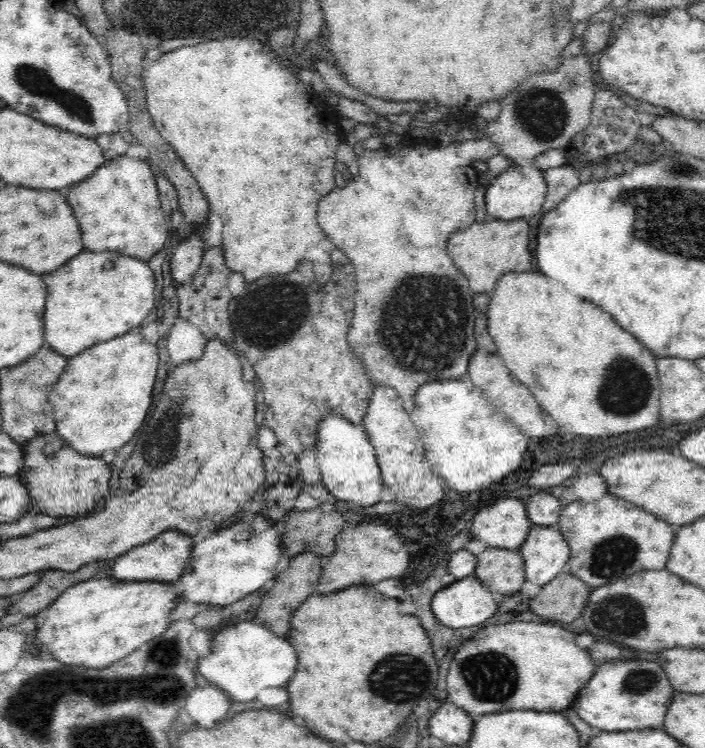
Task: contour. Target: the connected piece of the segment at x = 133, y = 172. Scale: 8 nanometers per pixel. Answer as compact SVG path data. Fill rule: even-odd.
M120 155L106 161L88 180L66 188L66 198L80 222L82 240L88 250L140 254L136 258L144 260L152 258L166 244L170 225L164 212L160 212L155 174L150 168L148 160Z

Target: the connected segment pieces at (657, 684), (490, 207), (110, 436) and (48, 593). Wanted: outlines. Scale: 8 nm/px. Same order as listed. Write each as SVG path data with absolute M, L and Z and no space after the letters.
M619 660L604 662L596 676L578 692L571 708L584 722L600 730L640 730L656 728L665 720L676 692L666 671L654 660Z
M514 163L512 166L500 172L496 178L486 186L485 207L487 210L486 221L514 220L531 218L541 211L544 204L548 185L542 170L531 166L530 163Z
M134 330L72 356L49 396L58 434L74 450L93 457L122 448L144 424L152 406L159 361L157 344Z
M95 560L91 563L83 564L82 567L74 572L58 569L44 571L40 576L40 582L36 586L19 594L17 597L13 597L14 601L10 604L7 615L21 612L28 617L34 616L44 610L44 608L48 608L67 588L79 582L90 580L98 572L104 572L108 568L108 563L109 561L107 560Z

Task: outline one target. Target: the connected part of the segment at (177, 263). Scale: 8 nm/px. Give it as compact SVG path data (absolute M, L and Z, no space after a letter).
M197 231L178 245L172 254L170 266L175 286L192 280L192 276L199 271L204 253L204 241Z

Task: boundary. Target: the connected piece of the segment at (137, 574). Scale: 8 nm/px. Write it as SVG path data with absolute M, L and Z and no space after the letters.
M176 529L161 532L146 544L134 547L114 560L111 576L123 581L162 581L178 583L190 560L194 543L191 535Z

